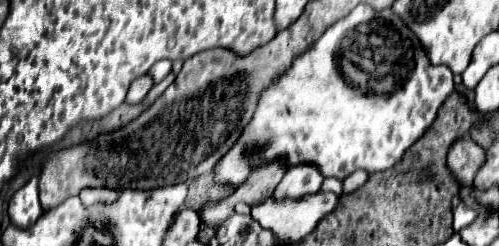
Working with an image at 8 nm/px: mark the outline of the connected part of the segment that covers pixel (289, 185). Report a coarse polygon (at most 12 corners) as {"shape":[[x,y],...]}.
{"shape":[[295,164],[275,188],[275,196],[317,192],[323,174]]}

